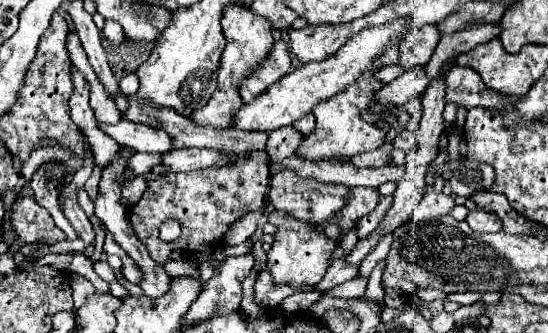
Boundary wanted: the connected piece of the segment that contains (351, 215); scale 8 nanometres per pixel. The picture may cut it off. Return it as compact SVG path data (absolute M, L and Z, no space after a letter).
M352 188L352 198L348 200L346 208L338 214L338 224L342 228L342 234L348 232L360 216L370 214L376 208L378 200L380 196L374 188Z

